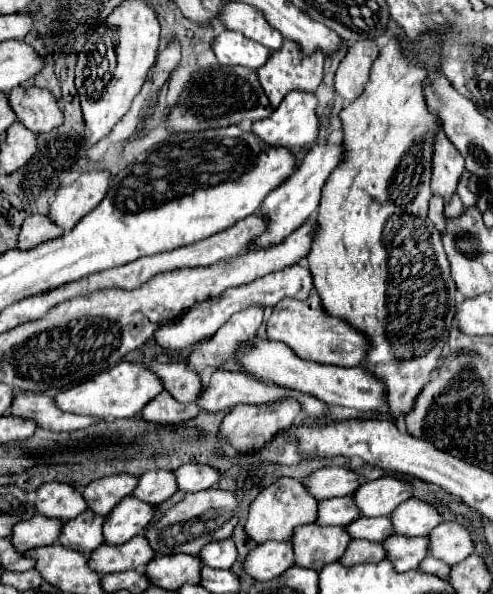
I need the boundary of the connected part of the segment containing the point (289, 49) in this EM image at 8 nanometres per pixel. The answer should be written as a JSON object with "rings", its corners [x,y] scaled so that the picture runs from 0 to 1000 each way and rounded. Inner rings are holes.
{"rings":[[[578,71],[570,84],[550,91],[542,108],[529,111],[521,118],[521,125],[525,125],[525,138],[538,152],[550,178],[562,182],[566,172],[578,165],[578,158],[590,152],[639,155],[643,145],[655,138],[655,111],[659,111],[655,91],[631,91],[631,98],[623,98],[623,91],[615,91],[615,84],[606,84],[606,77],[598,77],[598,71]]]}

